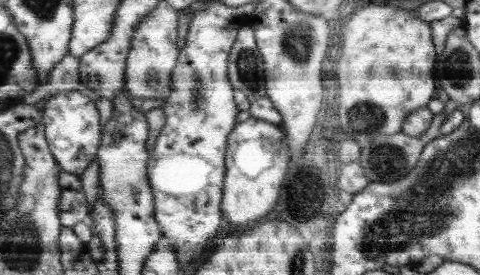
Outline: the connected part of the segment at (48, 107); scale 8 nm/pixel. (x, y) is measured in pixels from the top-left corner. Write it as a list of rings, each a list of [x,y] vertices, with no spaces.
[[[75,89],[48,97],[40,106],[40,123],[46,128],[47,141],[54,159],[64,171],[82,176],[97,156],[101,145],[102,127],[96,103]]]

